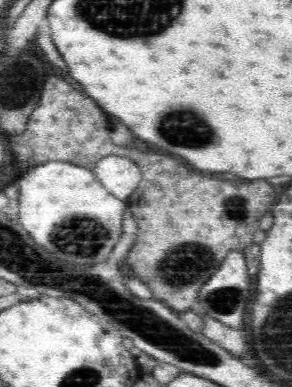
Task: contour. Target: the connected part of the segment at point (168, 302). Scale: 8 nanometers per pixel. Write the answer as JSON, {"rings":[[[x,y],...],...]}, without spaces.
{"rings":[[[151,150],[143,152],[149,152],[149,168],[145,164],[138,187],[124,198],[128,213],[138,224],[135,244],[125,258],[133,276],[150,288],[152,299],[171,311],[187,311],[198,303],[201,288],[215,274],[227,253],[231,252],[231,249],[241,249],[251,244],[253,234],[260,229],[260,218],[263,218],[265,213],[271,210],[273,202],[276,202],[275,190],[267,180],[219,180],[191,172],[187,170],[187,166],[167,154],[157,154]]]}

